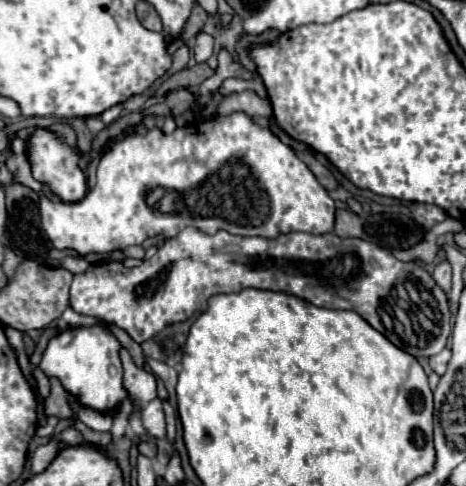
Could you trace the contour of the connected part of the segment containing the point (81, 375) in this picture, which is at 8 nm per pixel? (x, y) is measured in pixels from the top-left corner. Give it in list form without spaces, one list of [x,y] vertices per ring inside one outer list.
[[[99,324],[89,328],[73,328],[49,340],[39,368],[47,374],[47,378],[57,378],[65,392],[75,396],[79,404],[99,412],[113,412],[127,398],[119,350],[119,340]]]

